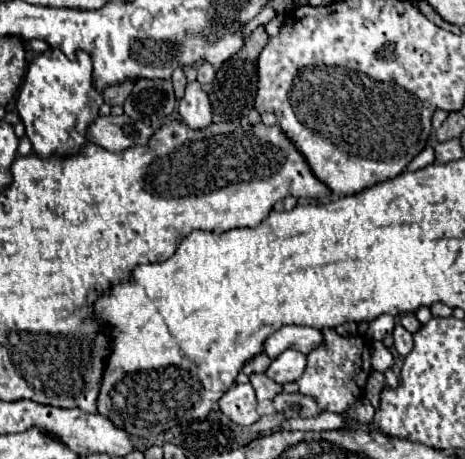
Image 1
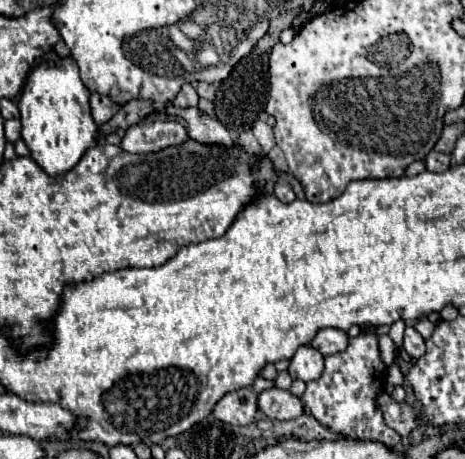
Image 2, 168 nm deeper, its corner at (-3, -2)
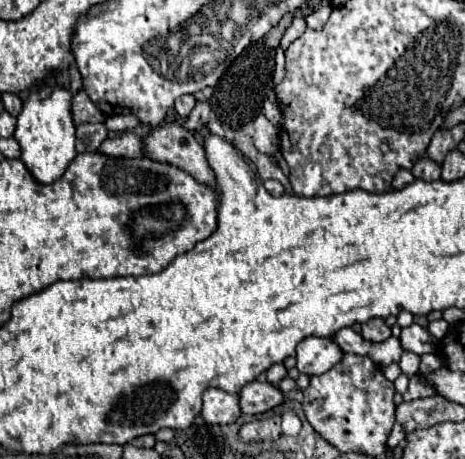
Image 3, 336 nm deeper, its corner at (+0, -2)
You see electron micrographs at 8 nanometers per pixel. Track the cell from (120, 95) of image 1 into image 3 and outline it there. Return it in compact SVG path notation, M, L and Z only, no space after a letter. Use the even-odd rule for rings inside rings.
M81 90L73 96L71 100L71 116L75 124L85 124L85 122L103 122L105 116L101 110L87 98L87 94Z

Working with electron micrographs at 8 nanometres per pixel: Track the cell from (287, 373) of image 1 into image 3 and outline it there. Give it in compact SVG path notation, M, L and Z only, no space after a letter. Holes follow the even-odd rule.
M309 336L297 346L297 370L301 374L323 374L343 358L343 350L327 336Z

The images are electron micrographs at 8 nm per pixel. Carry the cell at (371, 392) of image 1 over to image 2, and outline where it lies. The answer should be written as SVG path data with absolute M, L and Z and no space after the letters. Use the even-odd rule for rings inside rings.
M380 392L378 398L376 398L376 404L382 410L384 422L390 428L394 428L400 436L408 436L412 432L412 428L418 424L416 412L408 404L404 404L404 402L402 404L394 402L388 392Z

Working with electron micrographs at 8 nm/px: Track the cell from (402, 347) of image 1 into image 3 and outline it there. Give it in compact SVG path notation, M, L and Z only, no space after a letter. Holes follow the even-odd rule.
M411 324L401 330L401 344L405 350L415 352L419 356L435 352L439 348L439 340L435 336L431 336L429 330L419 324Z

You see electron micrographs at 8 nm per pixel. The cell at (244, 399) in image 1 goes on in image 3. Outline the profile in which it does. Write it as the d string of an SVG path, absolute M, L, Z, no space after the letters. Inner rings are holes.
M207 388L203 394L201 418L207 424L231 424L239 418L239 396L219 388Z

